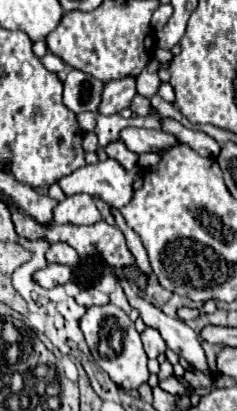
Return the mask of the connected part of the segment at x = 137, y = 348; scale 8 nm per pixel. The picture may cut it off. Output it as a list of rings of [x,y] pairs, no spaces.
[[[116,305],[90,307],[80,321],[80,327],[96,363],[112,377],[116,385],[120,385],[122,389],[138,389],[142,383],[148,381],[148,357],[142,347],[140,333],[134,329],[134,323],[122,309],[118,309]]]

